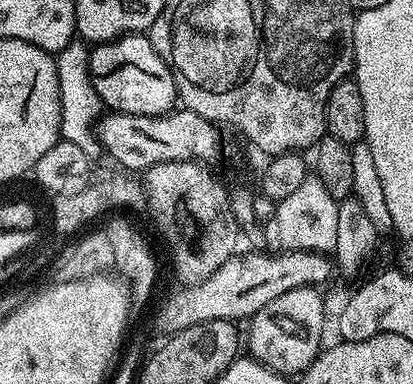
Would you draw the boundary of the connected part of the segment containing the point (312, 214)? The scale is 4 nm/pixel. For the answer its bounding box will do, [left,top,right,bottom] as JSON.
[264,175,339,252]

